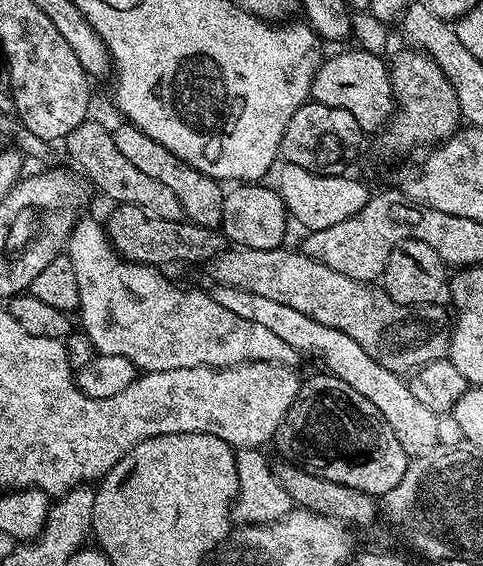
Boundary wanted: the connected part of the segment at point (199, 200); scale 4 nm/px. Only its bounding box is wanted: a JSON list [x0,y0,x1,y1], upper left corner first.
[110,123,223,229]

